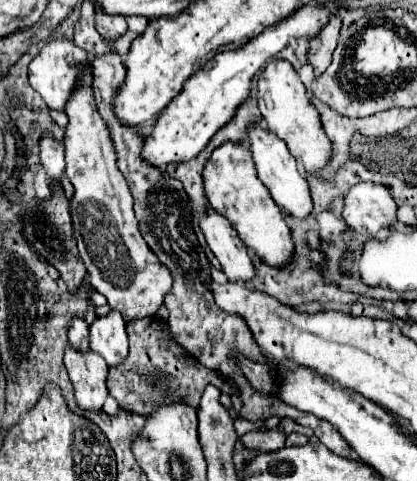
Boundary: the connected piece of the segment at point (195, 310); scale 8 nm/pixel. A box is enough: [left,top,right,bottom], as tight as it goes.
[91,52,349,456]

